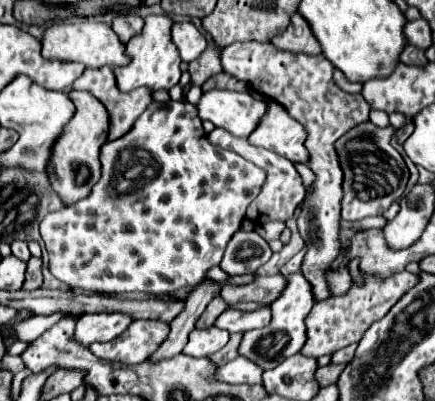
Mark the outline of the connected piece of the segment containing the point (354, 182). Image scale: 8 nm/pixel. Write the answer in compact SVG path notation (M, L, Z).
M370 120L366 124L356 124L346 136L338 138L338 144L334 146L338 152L338 160L342 164L342 220L360 220L366 216L380 216L384 214L392 202L396 202L408 184L408 168L398 154L398 150L390 144L390 138L394 136L394 126L376 126Z

